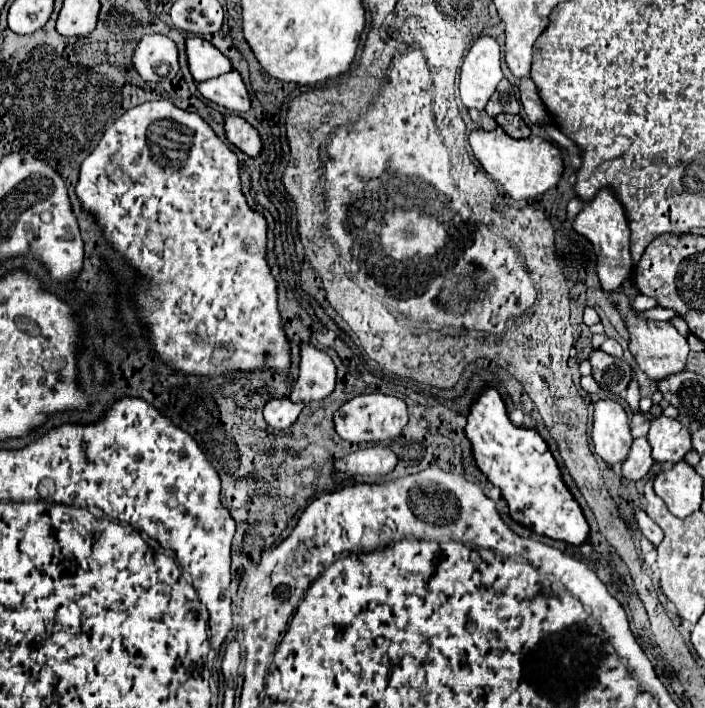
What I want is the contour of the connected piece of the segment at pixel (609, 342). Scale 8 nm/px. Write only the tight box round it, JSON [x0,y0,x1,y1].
[601,338,623,358]

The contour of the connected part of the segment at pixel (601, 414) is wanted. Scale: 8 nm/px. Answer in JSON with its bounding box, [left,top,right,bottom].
[591,400,633,464]

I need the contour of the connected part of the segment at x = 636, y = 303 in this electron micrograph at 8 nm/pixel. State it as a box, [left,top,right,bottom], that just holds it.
[631,294,657,310]

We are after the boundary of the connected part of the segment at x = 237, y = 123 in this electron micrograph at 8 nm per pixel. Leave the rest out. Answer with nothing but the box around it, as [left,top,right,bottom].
[225,116,263,158]

